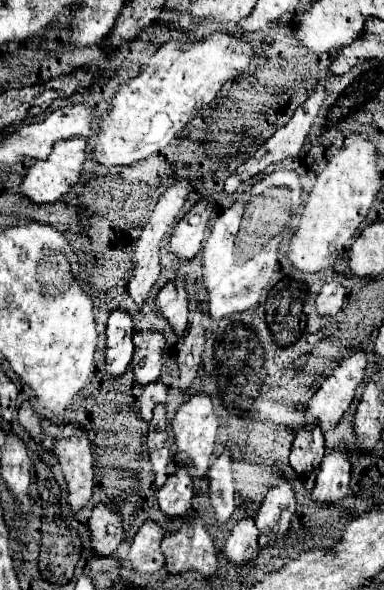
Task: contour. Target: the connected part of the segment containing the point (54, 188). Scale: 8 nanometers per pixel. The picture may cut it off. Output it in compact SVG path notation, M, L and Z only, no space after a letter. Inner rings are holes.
M83 137L55 143L55 147L47 155L47 159L35 161L33 165L27 167L27 173L19 187L23 197L31 199L33 203L55 203L55 201L59 203L67 195L67 191L71 191L71 187L75 187L75 183L79 183L77 171L79 171L79 175L83 175L83 169L89 167L89 155L85 151L85 145L87 143Z

